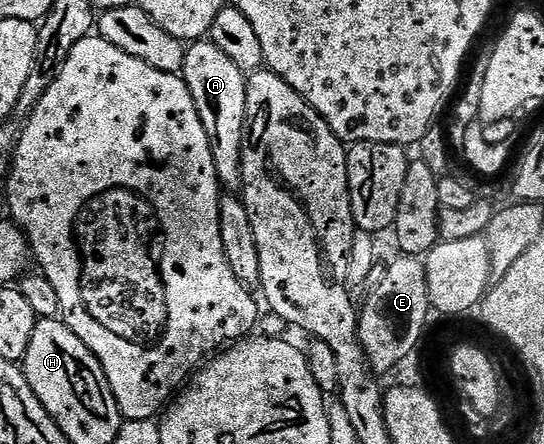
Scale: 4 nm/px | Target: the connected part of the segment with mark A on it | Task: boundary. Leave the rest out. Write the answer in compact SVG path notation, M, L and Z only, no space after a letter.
M200 39L187 49L181 76L189 87L189 95L193 95L193 103L201 115L201 123L211 140L213 163L219 176L220 186L227 188L228 185L231 188L228 190L238 190L243 183L243 146L249 128L247 115L248 74L239 69L237 63L233 63L233 59L229 59L229 55L225 55L225 51L221 51L221 47L217 47L209 39Z

